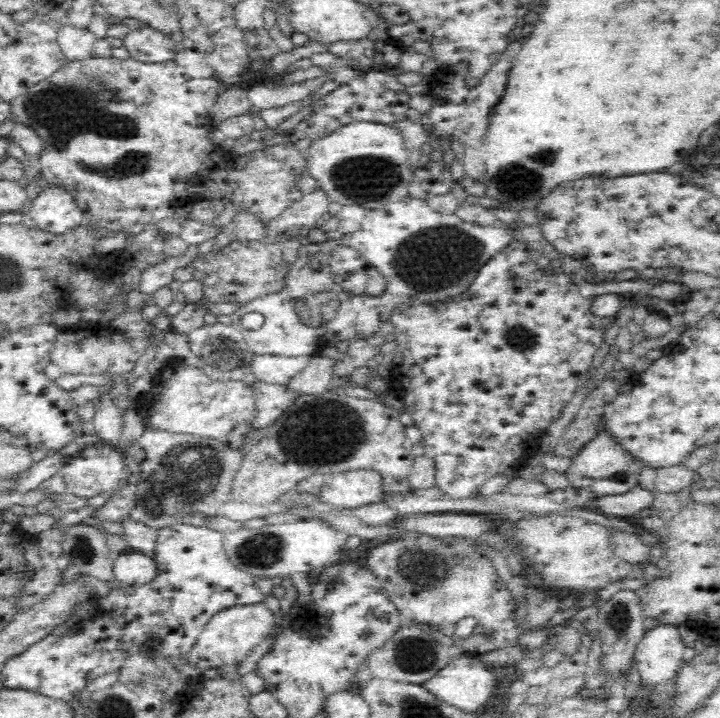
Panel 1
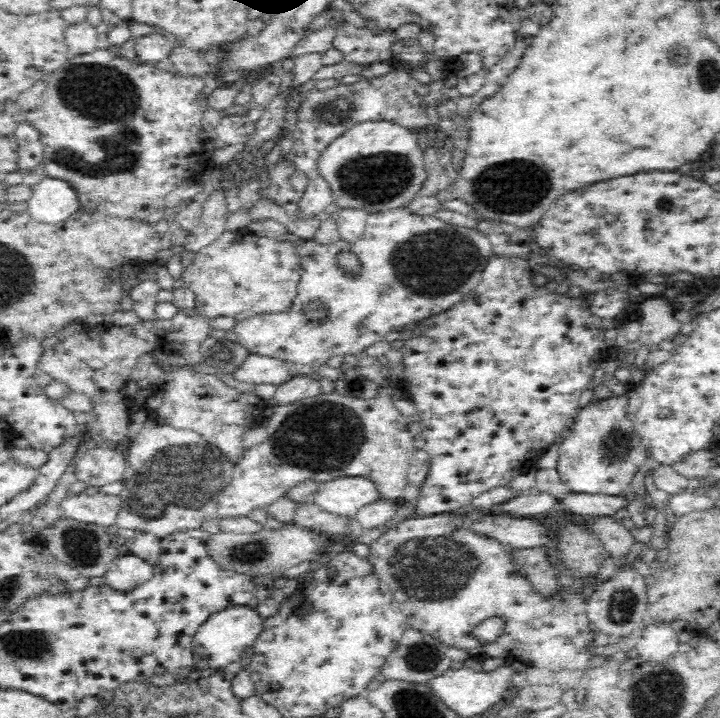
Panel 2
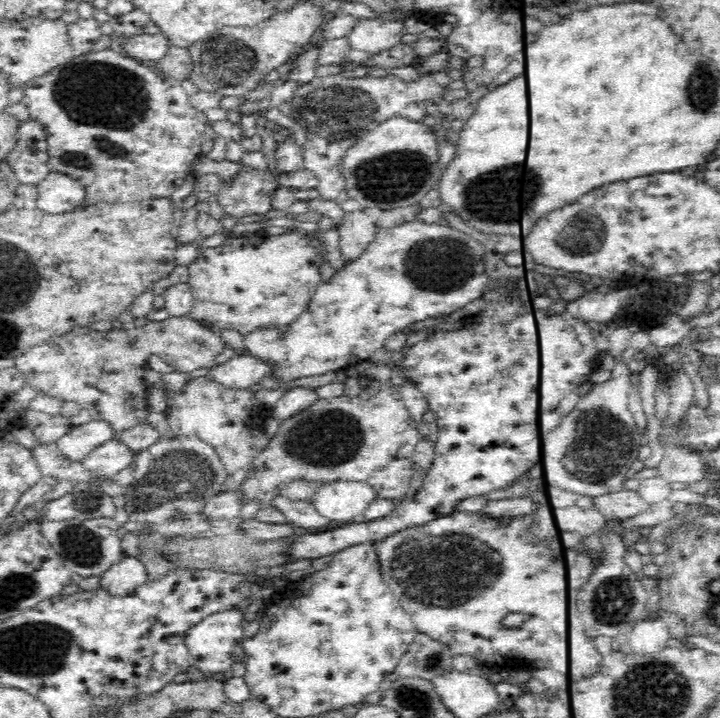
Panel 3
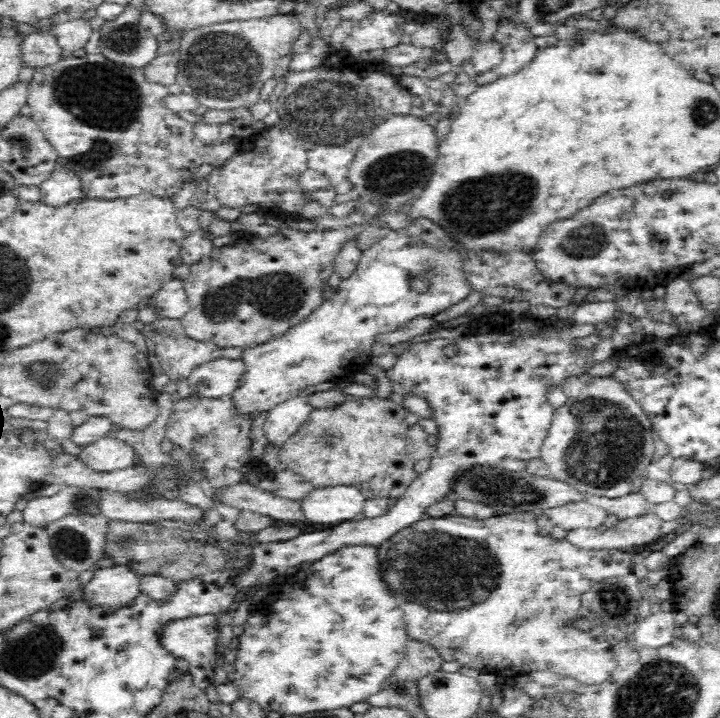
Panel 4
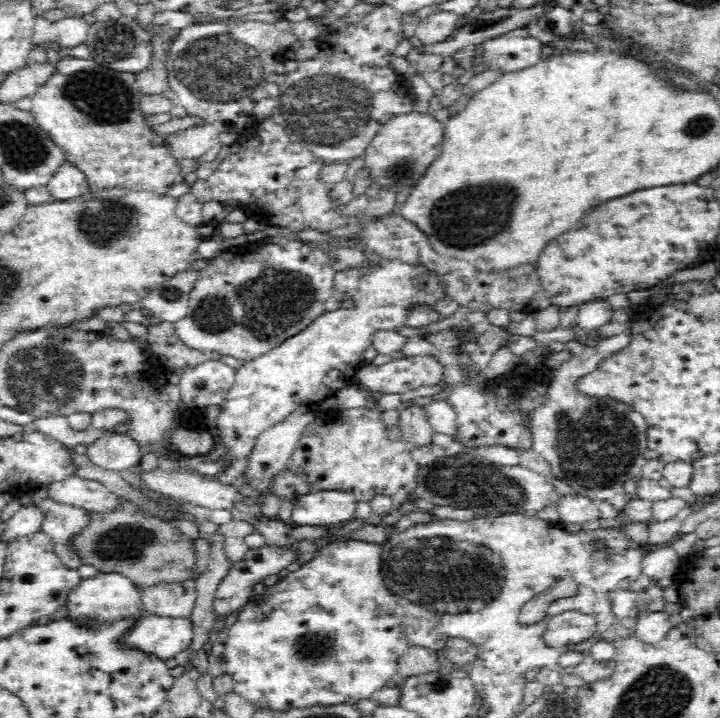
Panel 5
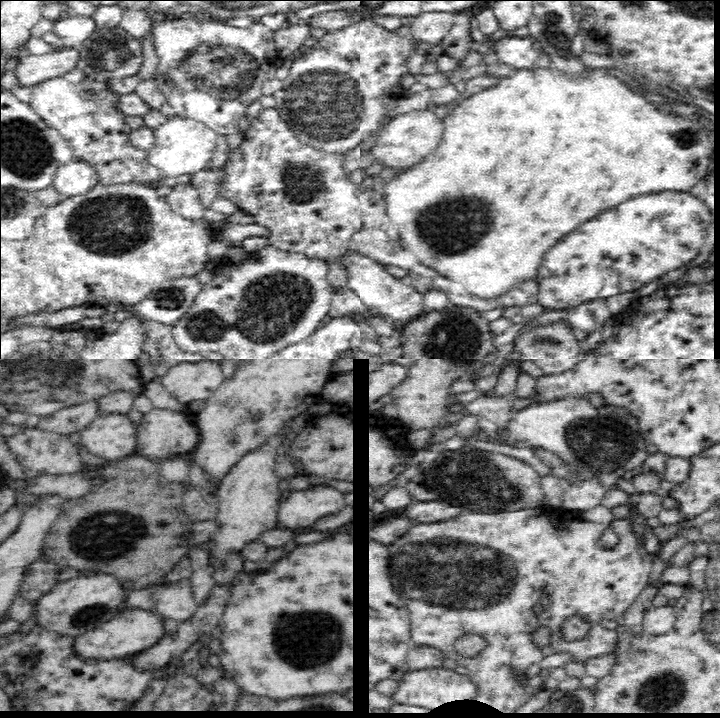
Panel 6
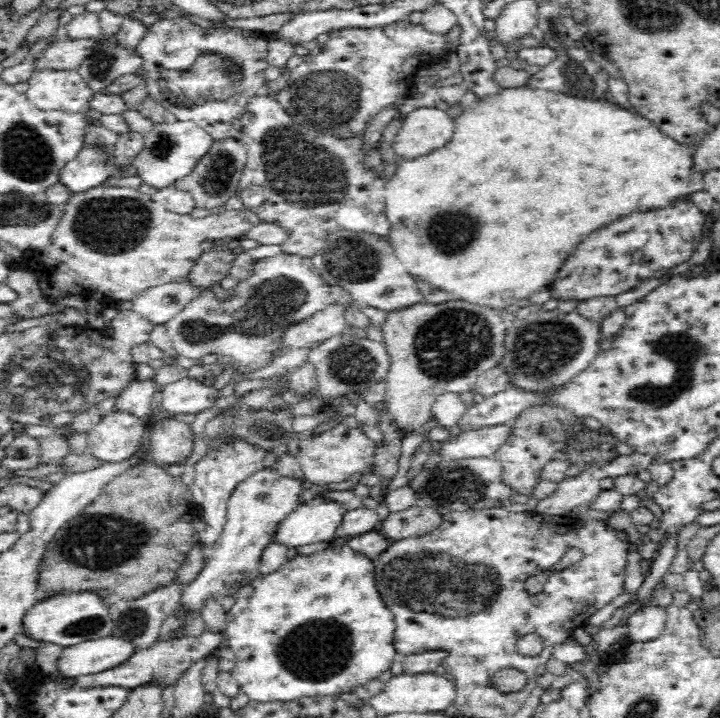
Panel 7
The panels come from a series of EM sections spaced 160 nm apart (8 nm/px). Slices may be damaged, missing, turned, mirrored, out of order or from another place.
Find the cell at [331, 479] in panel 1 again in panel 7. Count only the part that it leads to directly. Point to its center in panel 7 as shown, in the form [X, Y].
[316, 521]

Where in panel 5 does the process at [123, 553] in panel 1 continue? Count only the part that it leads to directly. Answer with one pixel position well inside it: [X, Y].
[110, 597]

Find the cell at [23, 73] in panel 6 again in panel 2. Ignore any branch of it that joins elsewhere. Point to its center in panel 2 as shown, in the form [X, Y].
[2, 159]

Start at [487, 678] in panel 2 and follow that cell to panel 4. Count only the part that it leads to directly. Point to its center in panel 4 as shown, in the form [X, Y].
[449, 698]

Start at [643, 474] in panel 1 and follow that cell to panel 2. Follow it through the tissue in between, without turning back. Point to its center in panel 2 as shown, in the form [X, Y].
[601, 457]

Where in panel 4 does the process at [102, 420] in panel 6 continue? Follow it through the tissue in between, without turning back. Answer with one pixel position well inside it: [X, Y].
[107, 455]

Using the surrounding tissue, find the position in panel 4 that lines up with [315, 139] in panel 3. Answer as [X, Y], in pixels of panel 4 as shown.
[309, 139]

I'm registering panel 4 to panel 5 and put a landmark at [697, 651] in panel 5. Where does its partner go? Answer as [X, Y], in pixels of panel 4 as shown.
[697, 651]

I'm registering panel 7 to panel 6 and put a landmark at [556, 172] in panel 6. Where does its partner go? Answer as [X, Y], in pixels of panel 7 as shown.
[562, 171]

